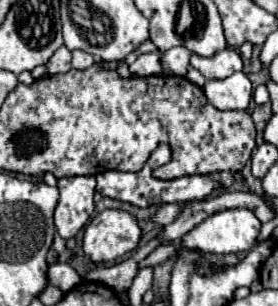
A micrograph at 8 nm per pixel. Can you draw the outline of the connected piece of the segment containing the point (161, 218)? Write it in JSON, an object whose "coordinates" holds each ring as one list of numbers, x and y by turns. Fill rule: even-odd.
{"coordinates":[[167,203,167,205,161,205,155,213,153,213,153,223,157,223,157,225,161,225,161,227,165,227,165,225,169,225,177,215,181,213,181,205,177,205,177,203]]}

